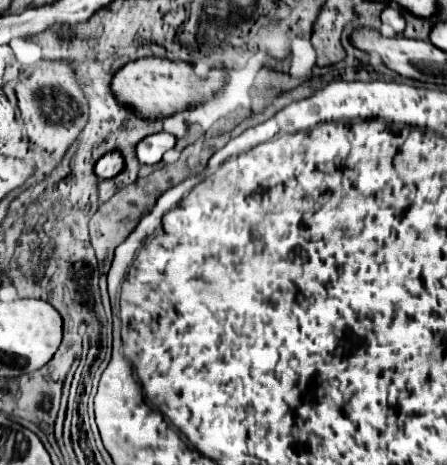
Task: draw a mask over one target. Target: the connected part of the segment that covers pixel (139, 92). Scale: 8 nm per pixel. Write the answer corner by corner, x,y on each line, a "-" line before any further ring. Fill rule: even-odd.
145,57
123,65
123,69
119,69
111,79
111,91
113,97
121,105
127,105
127,109
131,109
137,117
147,117
147,121
157,121
211,101
215,95
219,95
225,89
227,79
229,73
223,67
211,69
205,79
195,73
193,63
165,61
161,57

